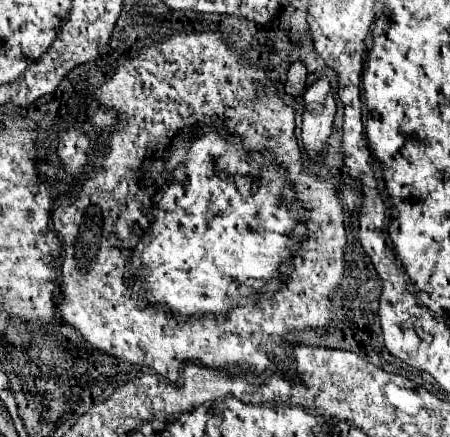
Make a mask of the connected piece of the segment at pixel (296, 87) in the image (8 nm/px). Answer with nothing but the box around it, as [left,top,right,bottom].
[285,62,307,96]

